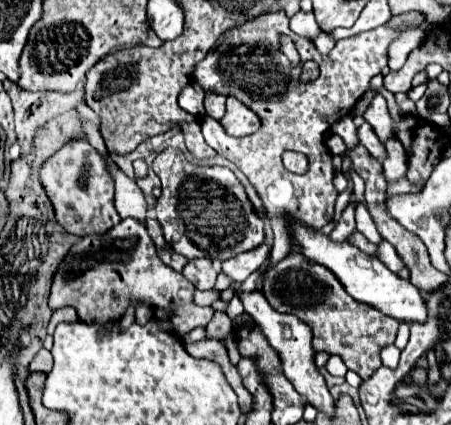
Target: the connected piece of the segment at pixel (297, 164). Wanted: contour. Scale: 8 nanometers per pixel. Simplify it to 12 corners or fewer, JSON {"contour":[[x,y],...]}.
{"contour":[[286,151],[282,163],[292,173],[306,173],[306,157]]}

